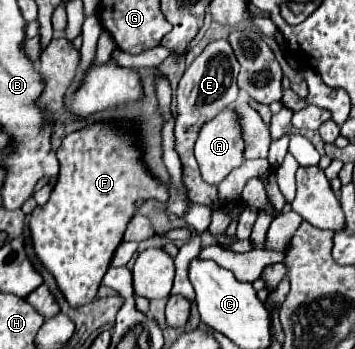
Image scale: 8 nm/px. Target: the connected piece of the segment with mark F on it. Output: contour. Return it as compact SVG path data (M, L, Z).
M95 123L67 135L57 149L57 159L61 169L51 197L31 213L31 243L67 303L81 307L95 299L101 277L135 213L135 201L151 197L165 203L169 189L159 185L139 163L133 133L111 125Z

